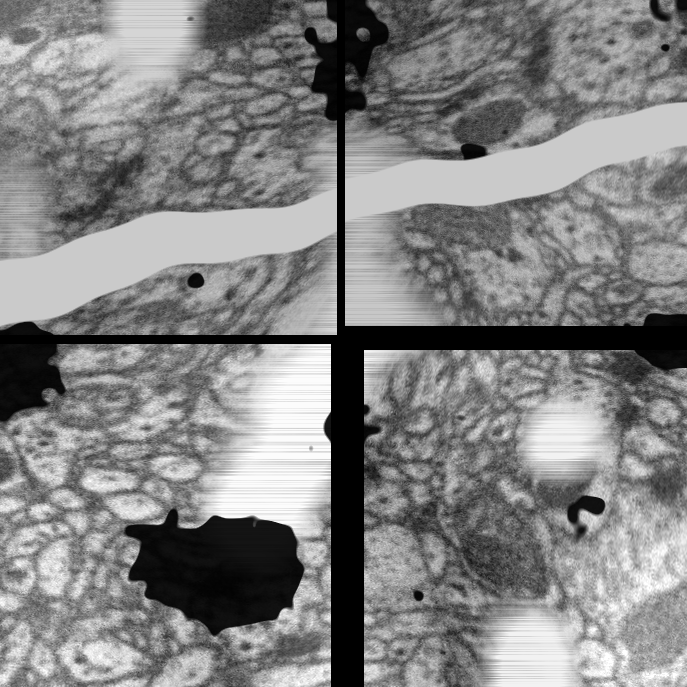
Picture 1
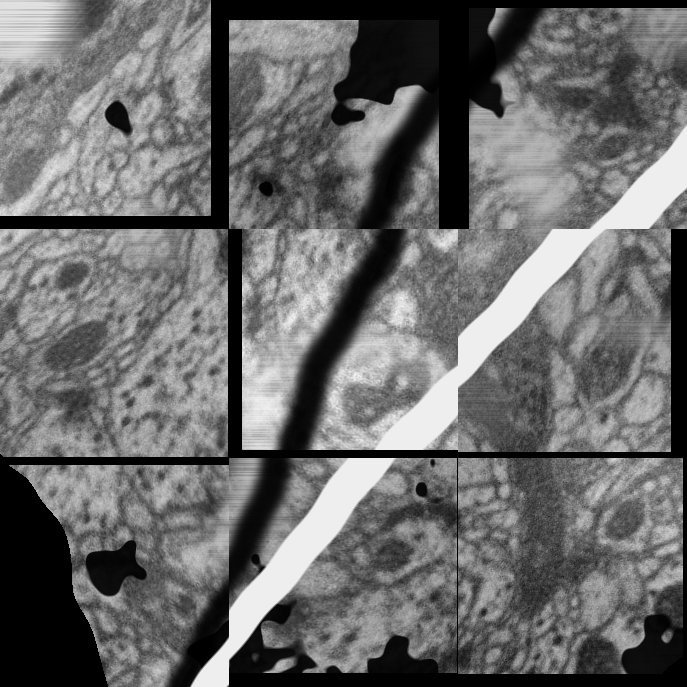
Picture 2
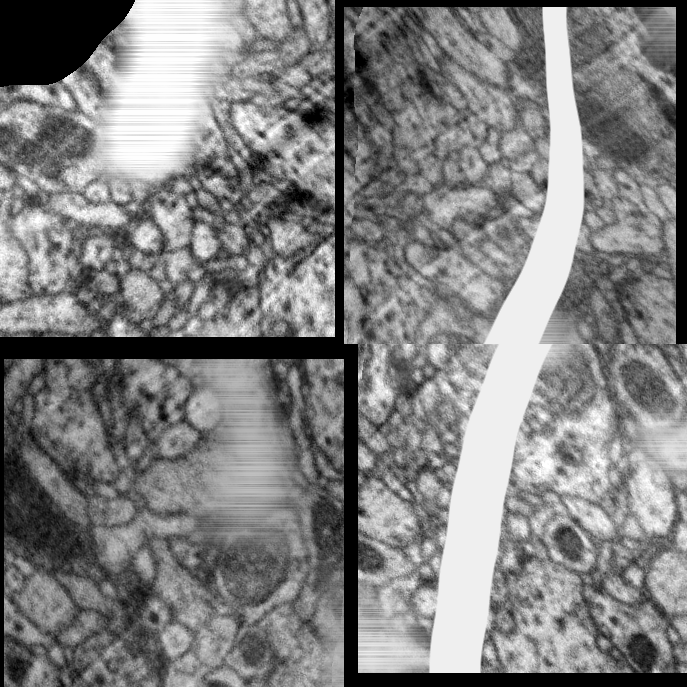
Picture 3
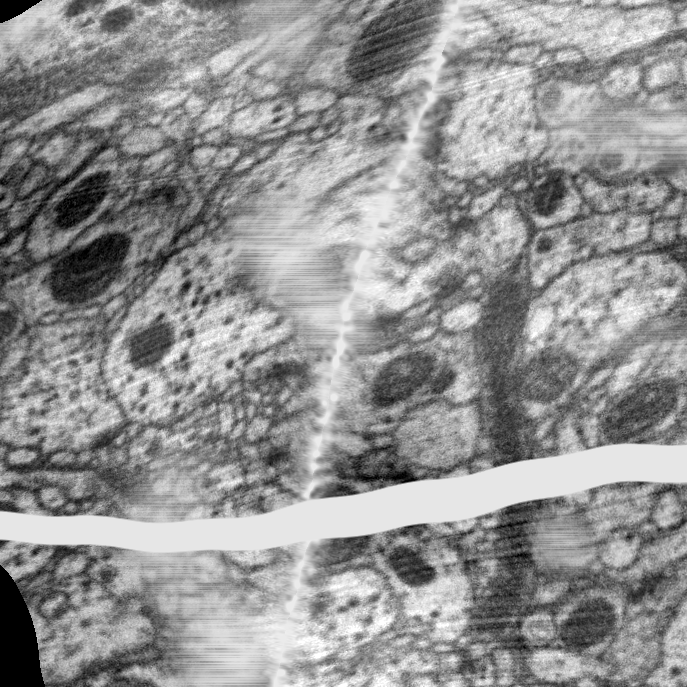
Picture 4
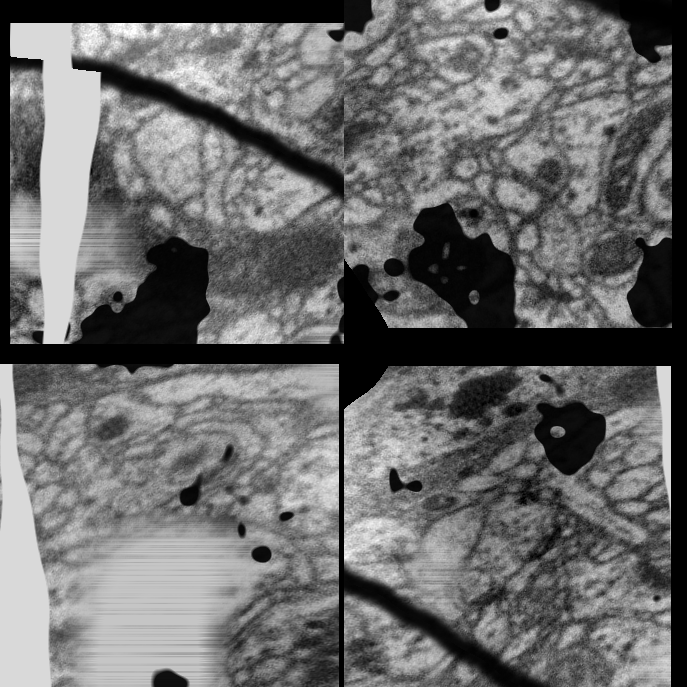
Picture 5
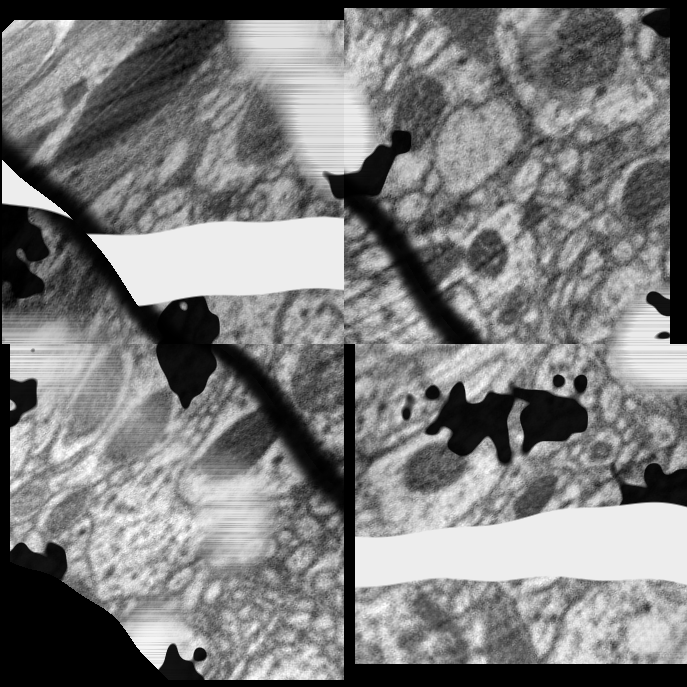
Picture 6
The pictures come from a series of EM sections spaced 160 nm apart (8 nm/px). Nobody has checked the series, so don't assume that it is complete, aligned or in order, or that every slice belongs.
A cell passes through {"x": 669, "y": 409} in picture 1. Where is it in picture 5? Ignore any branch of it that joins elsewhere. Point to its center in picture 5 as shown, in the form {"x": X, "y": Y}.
{"x": 510, "y": 193}

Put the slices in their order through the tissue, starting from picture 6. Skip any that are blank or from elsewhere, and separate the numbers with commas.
6, 4, 2, 5, 3, 1

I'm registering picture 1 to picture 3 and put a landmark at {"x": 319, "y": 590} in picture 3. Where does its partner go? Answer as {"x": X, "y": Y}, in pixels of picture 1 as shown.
{"x": 550, "y": 492}

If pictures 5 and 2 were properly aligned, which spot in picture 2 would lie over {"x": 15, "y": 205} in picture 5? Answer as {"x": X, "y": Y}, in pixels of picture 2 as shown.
{"x": 504, "y": 383}

